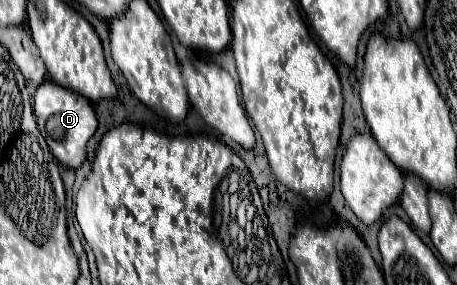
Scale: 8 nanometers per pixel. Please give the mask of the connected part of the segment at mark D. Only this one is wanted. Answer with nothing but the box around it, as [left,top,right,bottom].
[32,82,98,170]

